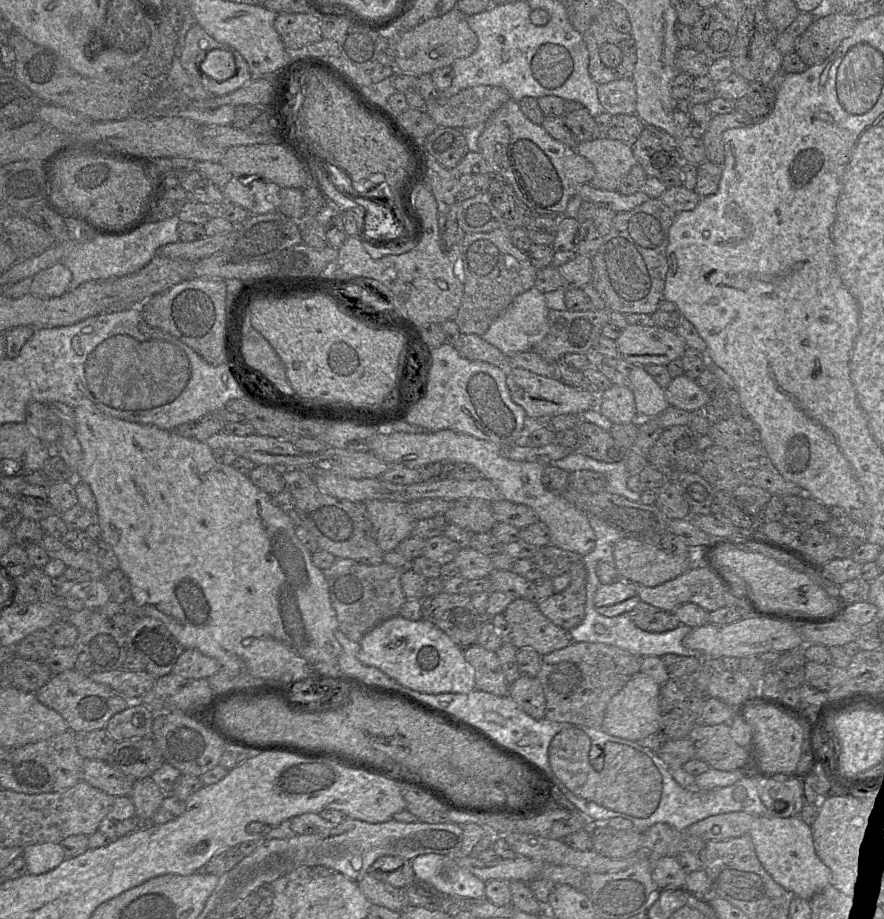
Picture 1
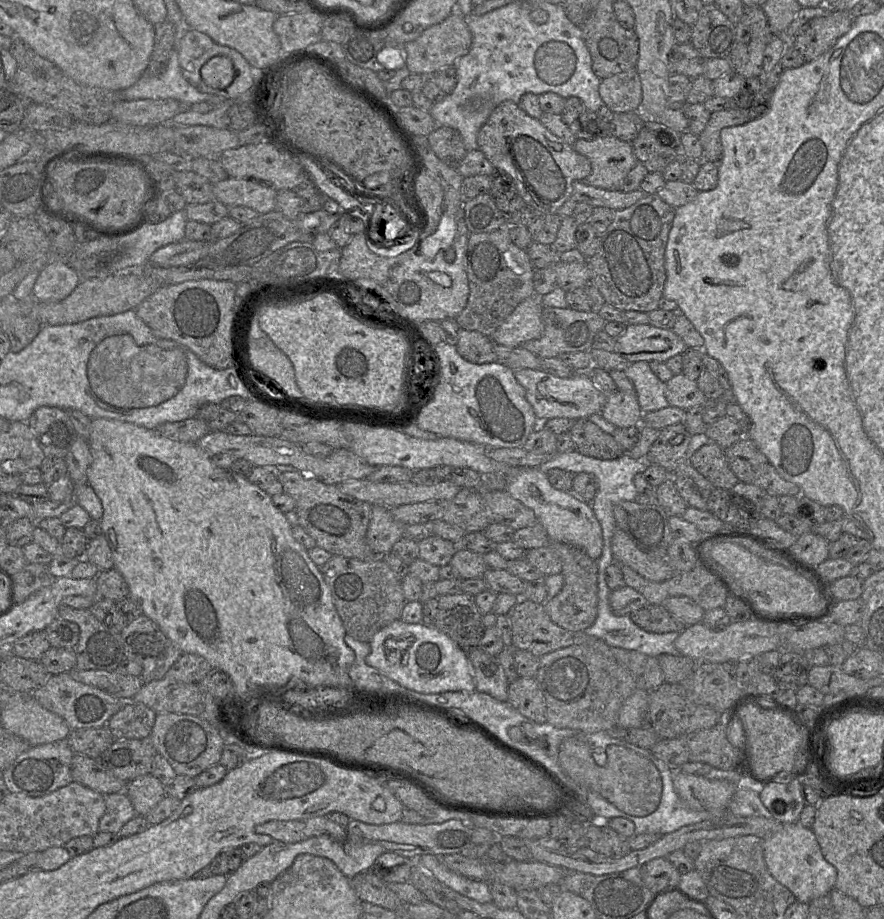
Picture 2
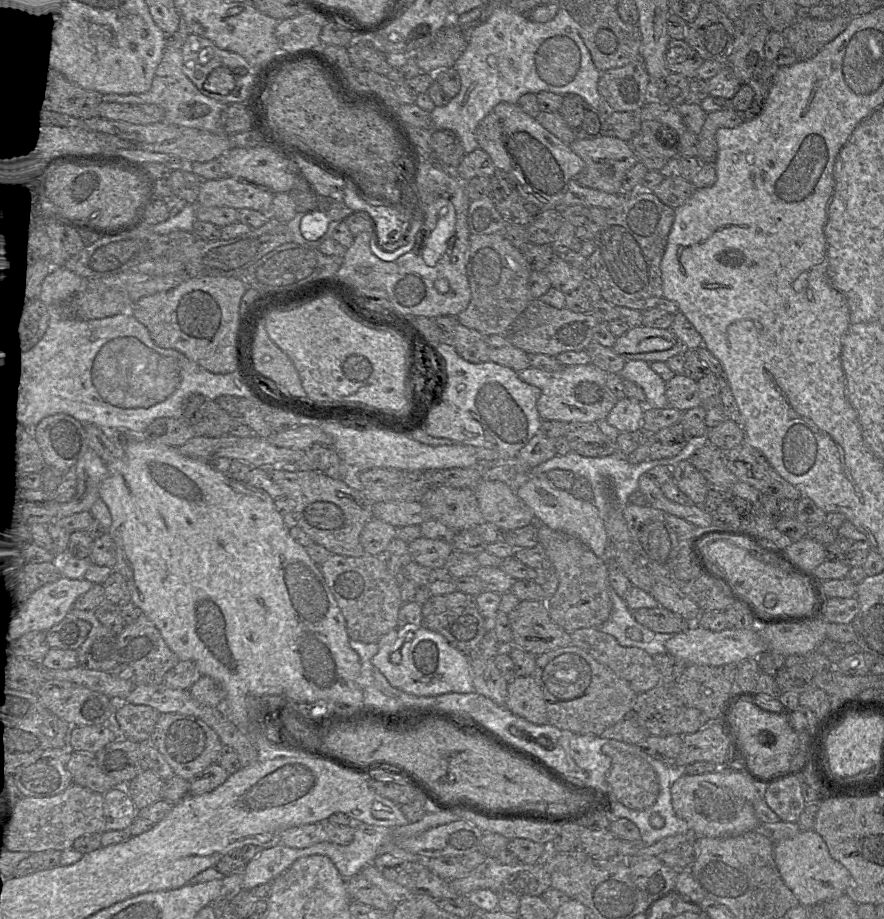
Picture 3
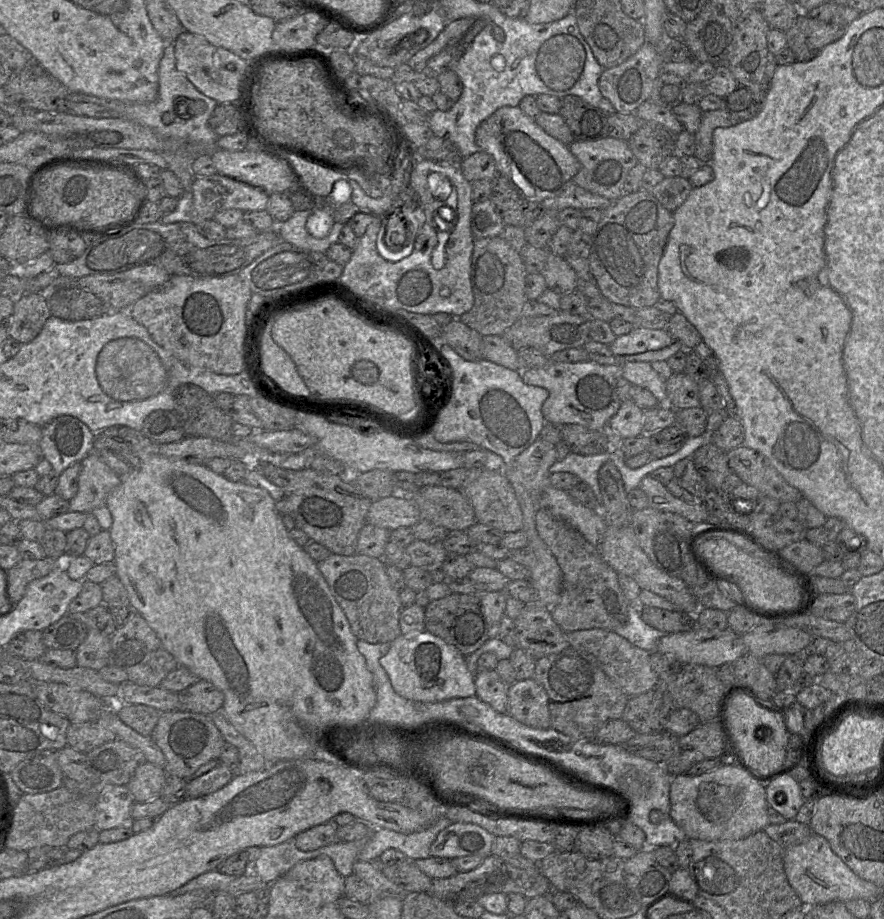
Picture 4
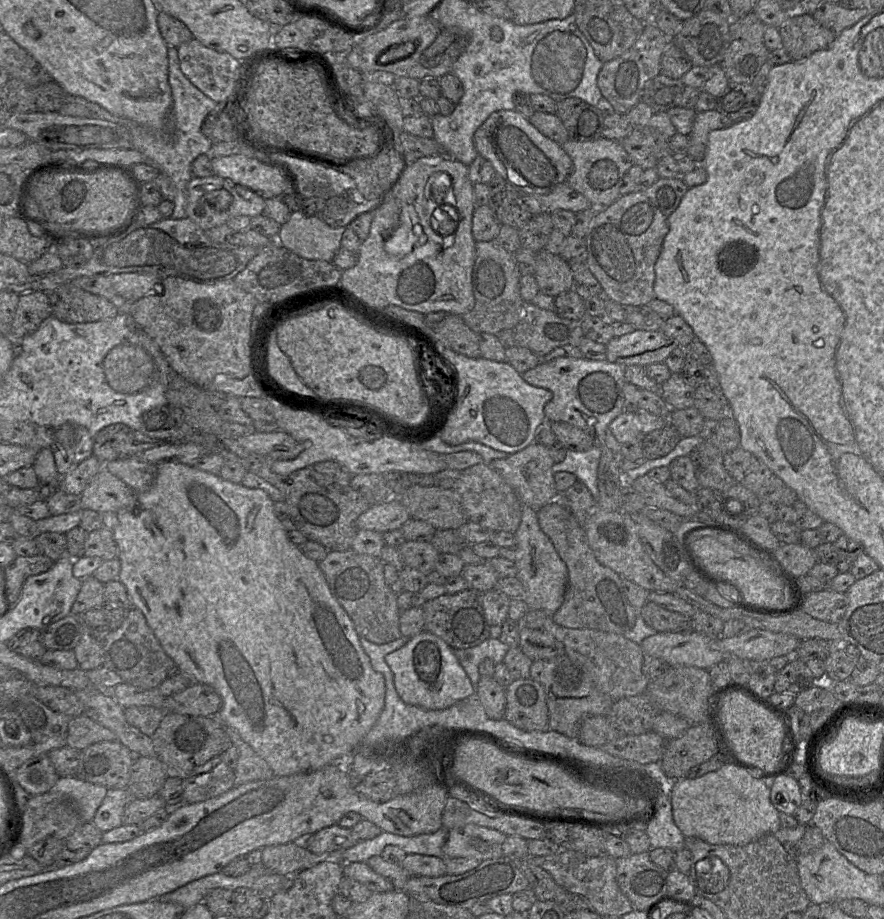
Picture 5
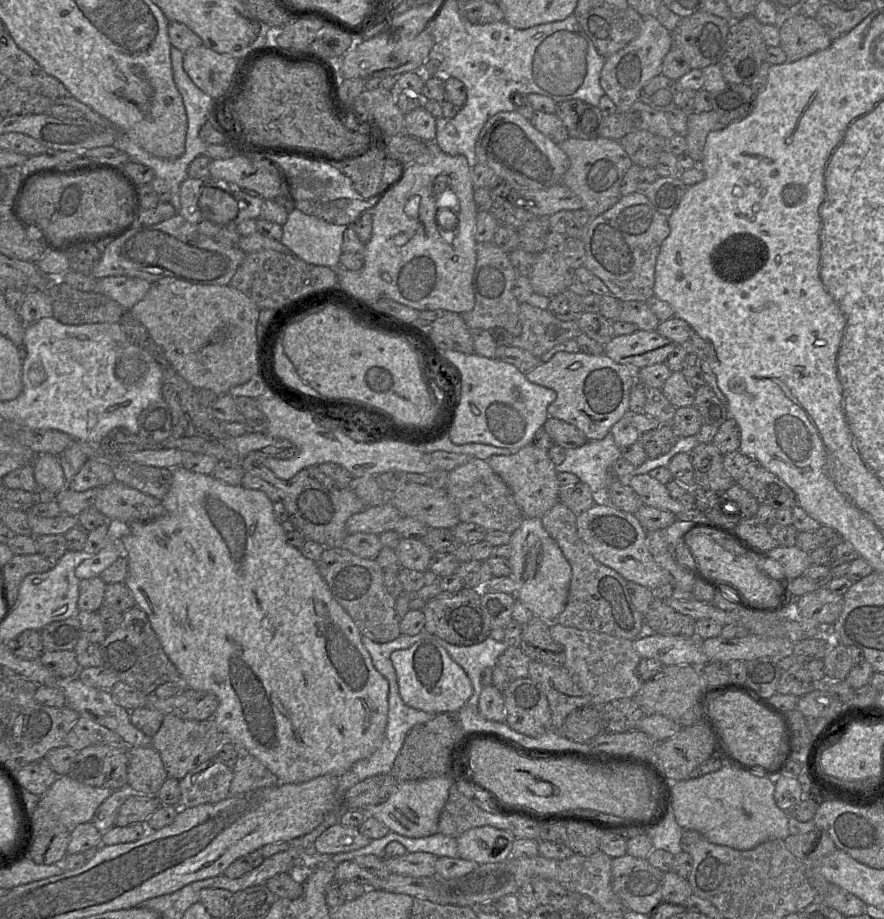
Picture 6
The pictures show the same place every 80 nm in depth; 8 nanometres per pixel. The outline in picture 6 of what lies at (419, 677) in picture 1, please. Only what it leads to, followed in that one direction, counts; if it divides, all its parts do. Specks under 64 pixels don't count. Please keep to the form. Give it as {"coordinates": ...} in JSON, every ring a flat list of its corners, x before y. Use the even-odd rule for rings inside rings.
{"coordinates":[[423,639,390,655,403,702,428,713,458,712,473,693,469,677,435,639]]}

